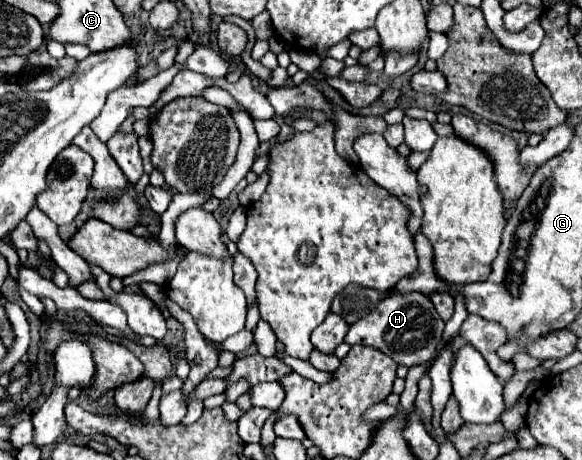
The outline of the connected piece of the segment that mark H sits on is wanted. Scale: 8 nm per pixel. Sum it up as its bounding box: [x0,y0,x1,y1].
[345,292,445,366]

